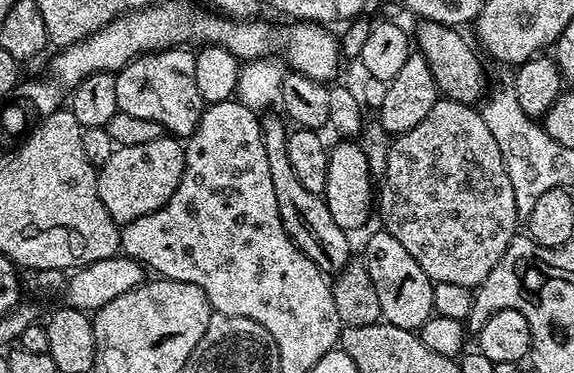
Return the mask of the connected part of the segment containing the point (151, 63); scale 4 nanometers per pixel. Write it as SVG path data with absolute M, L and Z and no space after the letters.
M187 46L139 55L133 63L115 72L120 110L130 113L130 117L142 117L142 121L158 121L169 136L192 135L206 106L202 93L198 93L195 60L196 51Z

